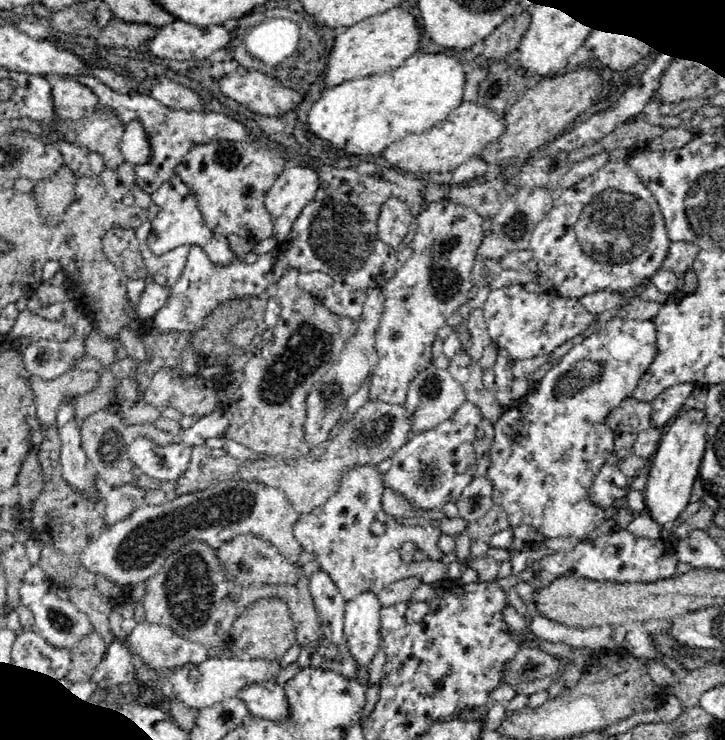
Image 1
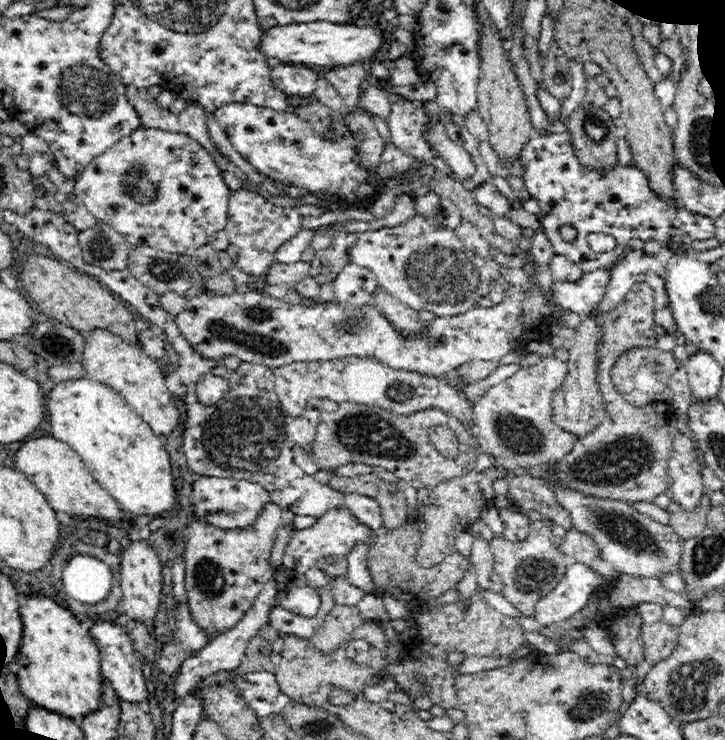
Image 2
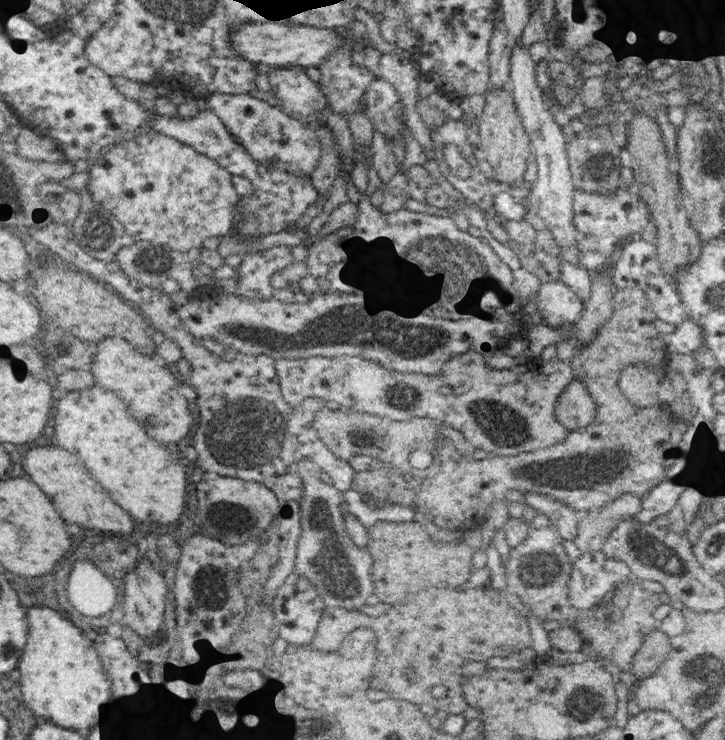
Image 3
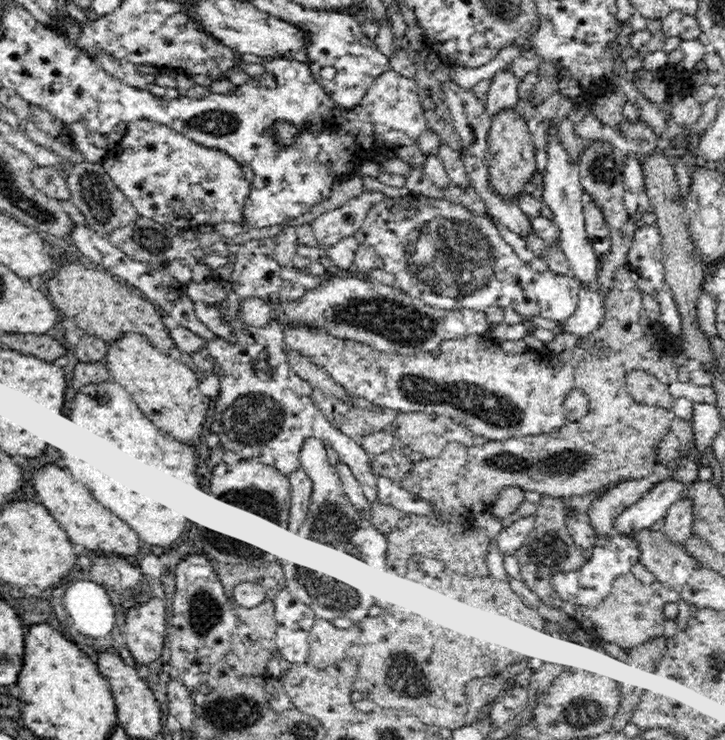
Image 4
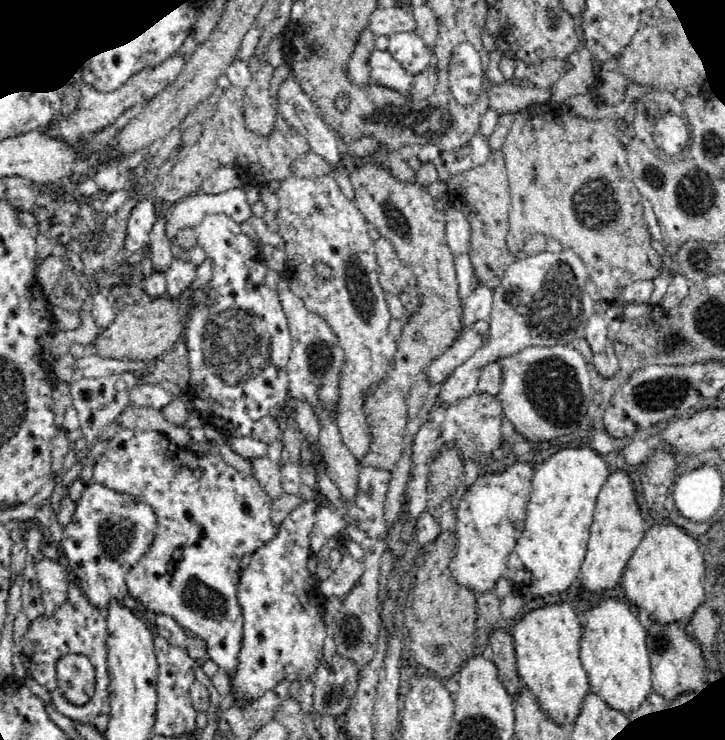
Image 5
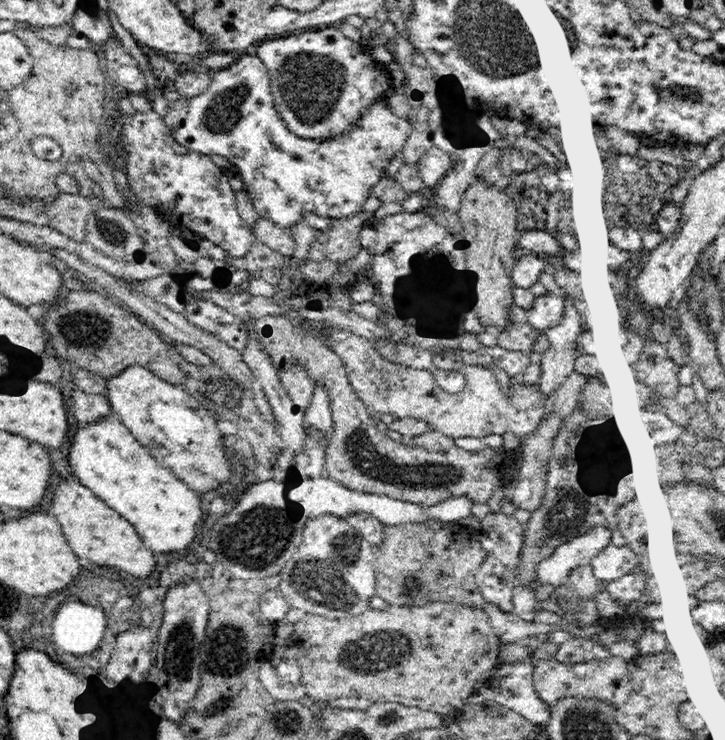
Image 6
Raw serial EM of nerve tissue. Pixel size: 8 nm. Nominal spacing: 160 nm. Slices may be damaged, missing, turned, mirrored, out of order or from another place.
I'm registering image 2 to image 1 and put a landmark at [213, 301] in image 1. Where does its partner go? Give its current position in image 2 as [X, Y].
[349, 534]

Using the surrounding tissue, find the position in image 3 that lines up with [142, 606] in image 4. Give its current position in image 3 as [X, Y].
[146, 597]

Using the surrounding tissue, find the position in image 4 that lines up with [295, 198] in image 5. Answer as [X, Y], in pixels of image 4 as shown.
[550, 382]

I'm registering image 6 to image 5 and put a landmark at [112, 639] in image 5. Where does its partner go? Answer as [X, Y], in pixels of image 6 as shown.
[218, 30]

